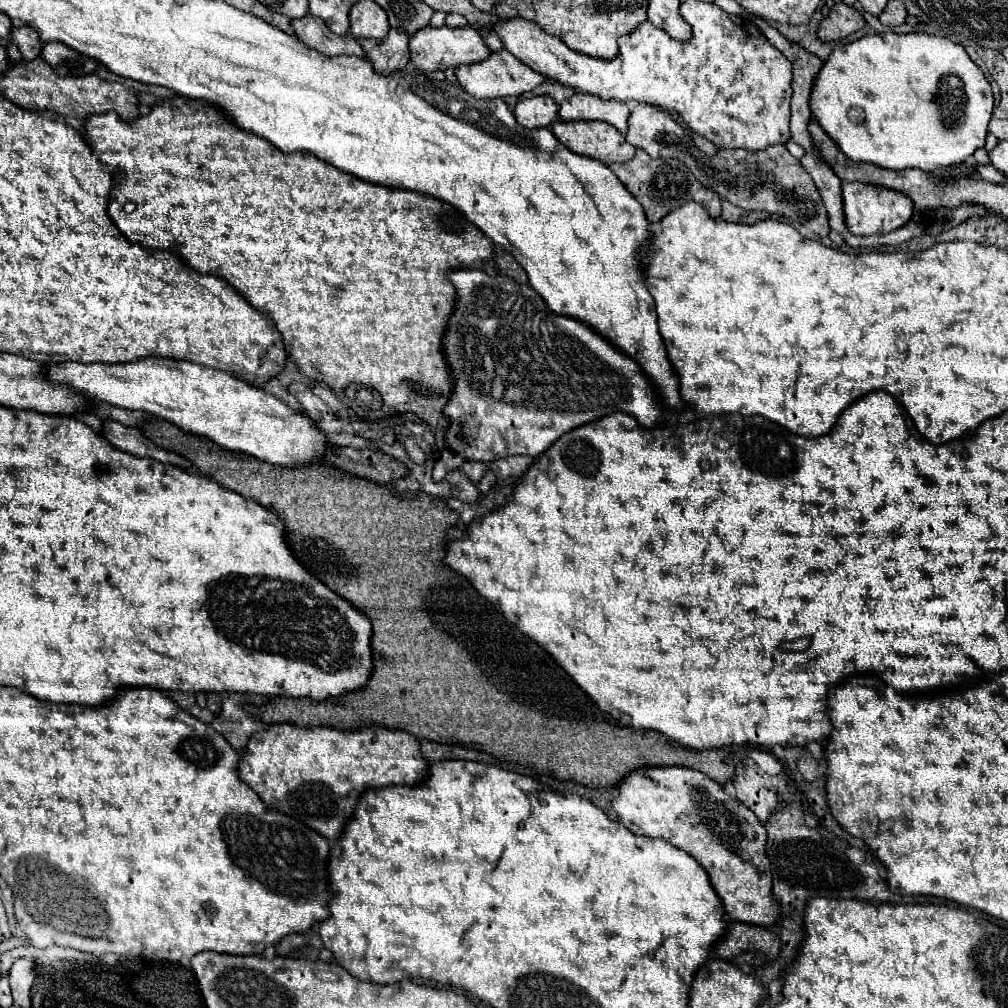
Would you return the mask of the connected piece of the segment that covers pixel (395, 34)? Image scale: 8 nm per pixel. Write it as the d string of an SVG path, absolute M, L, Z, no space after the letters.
M397 29L389 31L387 41L357 39L363 45L365 59L371 61L375 73L391 75L395 69L403 69L409 61L409 37Z

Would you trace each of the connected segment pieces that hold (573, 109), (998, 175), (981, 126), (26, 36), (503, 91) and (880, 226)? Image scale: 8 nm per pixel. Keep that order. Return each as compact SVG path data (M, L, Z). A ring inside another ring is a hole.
M575 93L571 99L559 105L559 117L563 121L605 121L625 135L629 107L613 99L601 99L589 93Z
M973 165L973 171L977 171L977 175L985 181L995 181L995 183L1005 183L1007 181L1007 177L991 165Z
M871 33L833 47L813 81L809 107L831 141L835 141L851 161L871 163L891 171L913 167L943 173L967 161L975 149L985 147L987 125L993 111L993 91L983 71L969 59L965 49L947 37L927 33ZM847 115L855 117L855 125Z
M19 27L19 29L13 29L11 39L13 39L13 43L19 47L23 59L31 61L31 59L35 59L35 57L41 55L43 41L39 41L39 35L35 33L35 29L31 29L31 27Z
M508 51L492 53L484 61L473 63L473 65L461 65L455 73L457 73L459 85L463 87L463 91L467 91L469 95L473 95L477 99L495 99L495 97L507 97L507 95L521 97L521 95L533 91L535 87L543 85L545 81L549 81L547 77L529 69ZM502 55L504 56L502 57Z
M843 183L843 209L845 223L853 235L885 235L903 227L913 215L913 201L897 191L881 189L865 183Z

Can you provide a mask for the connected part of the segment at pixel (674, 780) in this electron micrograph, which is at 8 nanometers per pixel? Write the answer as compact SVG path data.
M643 767L627 773L617 783L617 797L611 799L611 809L615 811L619 823L623 823L635 835L661 837L677 849L687 851L699 865L707 871L715 893L719 895L725 913L733 921L753 923L753 925L773 925L779 913L777 903L771 895L771 873L765 855L767 833L755 813L735 797L727 795L725 789L703 775L701 771L687 767Z

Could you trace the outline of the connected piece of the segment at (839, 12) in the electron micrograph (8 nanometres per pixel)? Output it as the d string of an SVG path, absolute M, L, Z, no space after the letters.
M839 3L829 11L829 17L825 17L819 25L819 39L823 41L839 41L845 39L853 33L857 33L859 29L863 29L865 19L859 11L855 11L853 7Z

